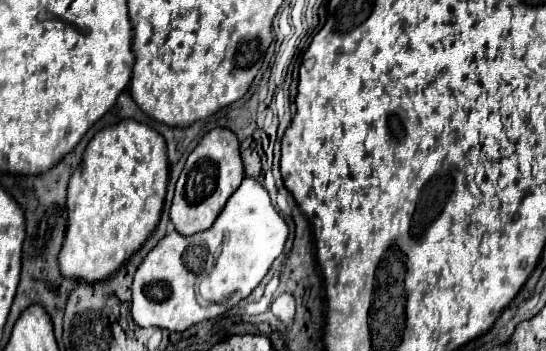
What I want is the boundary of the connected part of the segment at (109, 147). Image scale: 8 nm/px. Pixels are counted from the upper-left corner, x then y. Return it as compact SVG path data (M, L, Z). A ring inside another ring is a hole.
M122 120L100 130L84 150L82 162L74 170L68 186L68 228L60 252L60 270L66 278L100 282L110 278L154 232L160 222L168 184L168 156L164 138L134 120Z

